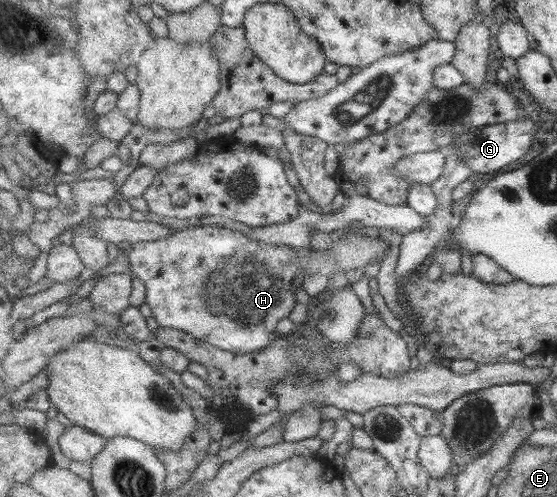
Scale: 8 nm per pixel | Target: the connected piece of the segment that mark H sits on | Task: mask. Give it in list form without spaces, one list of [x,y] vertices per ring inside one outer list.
[[[203,226],[193,227],[191,229],[183,228],[177,231],[169,238],[162,238],[153,242],[138,242],[130,245],[130,251],[127,254],[131,271],[139,278],[146,288],[145,302],[152,308],[154,320],[160,327],[172,328],[183,331],[192,338],[205,340],[213,346],[225,349],[229,352],[236,352],[241,354],[254,353],[263,351],[269,343],[275,342],[279,338],[279,334],[275,330],[277,322],[290,316],[295,304],[295,294],[291,292],[291,284],[293,278],[299,272],[292,266],[292,258],[297,254],[297,249],[285,246],[284,244],[275,245],[268,242],[261,242],[260,240],[251,240],[246,234],[239,231],[233,231],[233,228],[222,228],[217,226]]]

